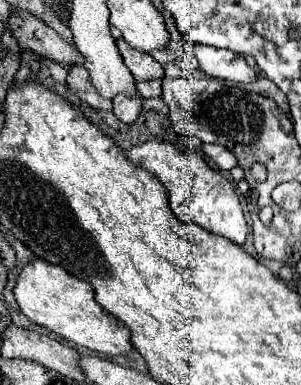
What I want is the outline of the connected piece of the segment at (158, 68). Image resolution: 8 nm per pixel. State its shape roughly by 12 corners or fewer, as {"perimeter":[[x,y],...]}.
{"perimeter":[[117,40],[125,66],[137,82],[165,76],[163,66],[145,52]]}

